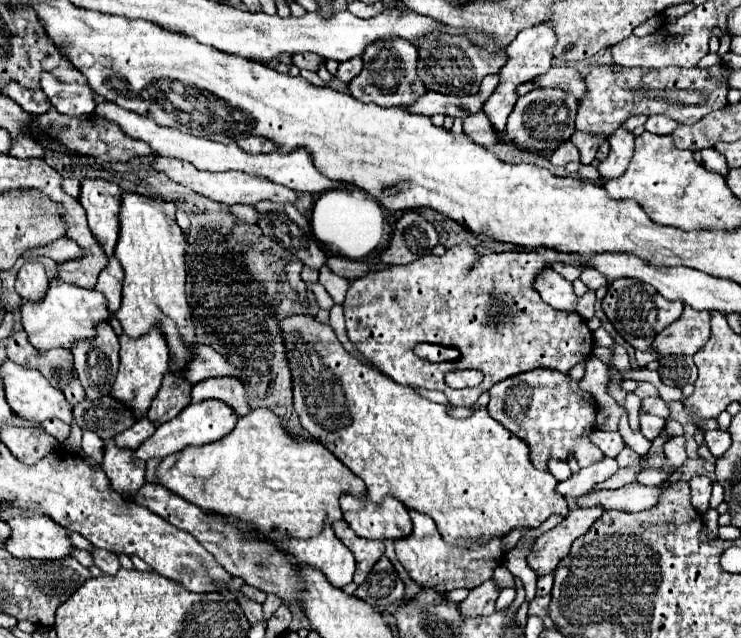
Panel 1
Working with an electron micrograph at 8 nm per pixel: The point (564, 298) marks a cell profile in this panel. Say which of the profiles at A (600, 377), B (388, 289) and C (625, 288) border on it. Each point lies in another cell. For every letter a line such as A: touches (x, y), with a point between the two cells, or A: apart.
A: apart
B: touches (545, 300)
C: apart

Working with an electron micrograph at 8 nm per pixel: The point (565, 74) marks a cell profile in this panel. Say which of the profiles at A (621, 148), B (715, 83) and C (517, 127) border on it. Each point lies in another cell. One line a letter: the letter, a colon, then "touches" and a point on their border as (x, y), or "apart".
A: apart
B: touches (584, 87)
C: touches (559, 88)

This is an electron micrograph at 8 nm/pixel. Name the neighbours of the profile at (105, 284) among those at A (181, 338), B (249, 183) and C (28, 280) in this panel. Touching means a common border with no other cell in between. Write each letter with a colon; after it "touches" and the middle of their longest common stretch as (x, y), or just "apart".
A: touches (122, 281)
B: apart
C: apart

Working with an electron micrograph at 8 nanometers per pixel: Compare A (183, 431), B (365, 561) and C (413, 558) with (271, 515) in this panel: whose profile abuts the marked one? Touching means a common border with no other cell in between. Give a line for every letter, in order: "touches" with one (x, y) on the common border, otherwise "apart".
A: touches (203, 443)
B: touches (343, 545)
C: apart

